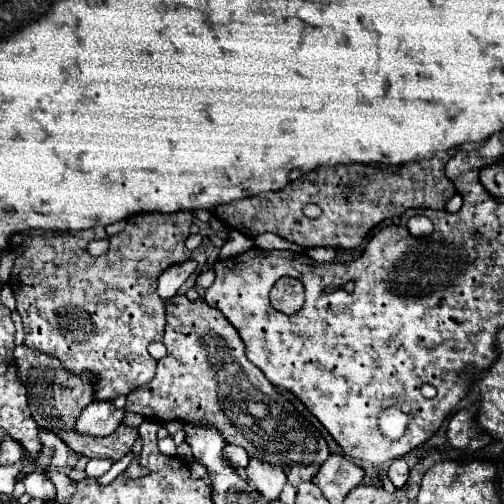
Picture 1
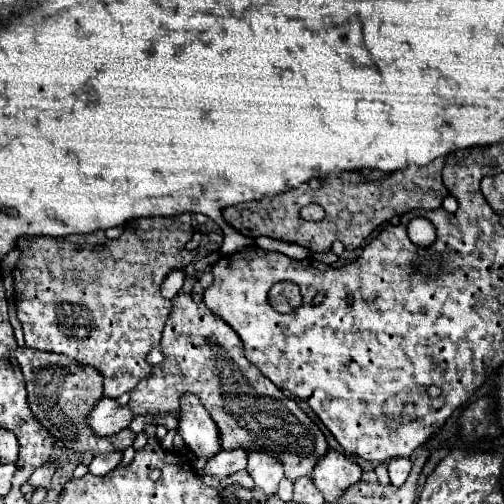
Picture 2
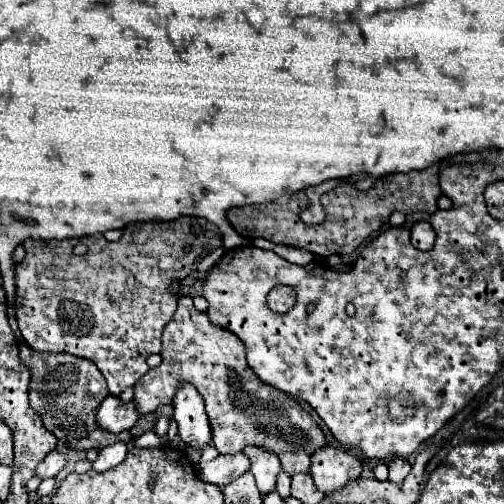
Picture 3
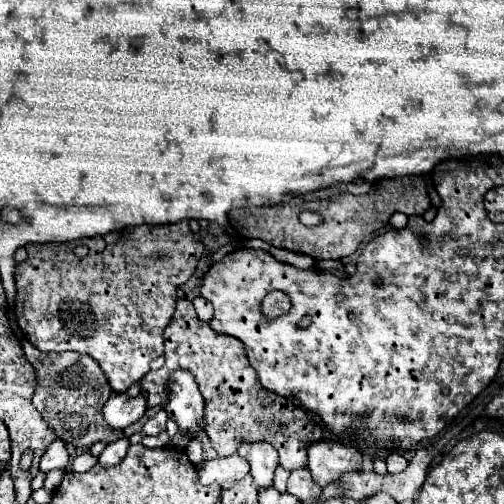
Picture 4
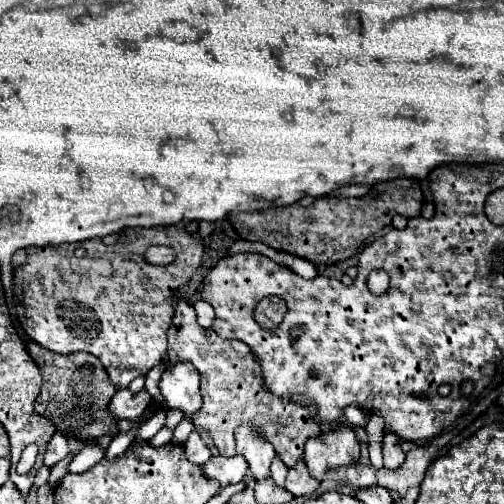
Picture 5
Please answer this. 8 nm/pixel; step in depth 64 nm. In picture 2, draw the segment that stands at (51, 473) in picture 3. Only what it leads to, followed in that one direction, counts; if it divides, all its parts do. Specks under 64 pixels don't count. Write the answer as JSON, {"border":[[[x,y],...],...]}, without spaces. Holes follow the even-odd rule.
{"border":[[[48,462],[48,464],[40,466],[40,468],[28,478],[28,484],[32,484],[34,490],[38,490],[38,488],[50,488],[52,474],[54,474],[54,464]]]}

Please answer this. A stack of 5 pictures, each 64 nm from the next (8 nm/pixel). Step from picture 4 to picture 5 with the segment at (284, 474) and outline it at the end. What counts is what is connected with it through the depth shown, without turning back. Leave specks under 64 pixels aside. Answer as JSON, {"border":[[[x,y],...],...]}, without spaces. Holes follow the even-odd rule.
{"border":[[[276,458],[276,460],[274,460],[274,464],[272,464],[272,478],[274,478],[276,486],[280,486],[280,488],[284,486],[286,474],[288,474],[288,468],[282,464],[282,460],[280,460],[280,458]]]}

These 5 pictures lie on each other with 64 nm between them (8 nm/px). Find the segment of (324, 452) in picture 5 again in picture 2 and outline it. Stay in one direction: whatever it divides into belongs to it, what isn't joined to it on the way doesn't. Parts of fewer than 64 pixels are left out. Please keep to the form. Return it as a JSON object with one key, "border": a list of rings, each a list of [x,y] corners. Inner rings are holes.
{"border":[[[328,450],[328,454],[316,464],[312,480],[316,488],[324,494],[326,502],[336,502],[344,490],[360,482],[362,468],[338,450]]]}

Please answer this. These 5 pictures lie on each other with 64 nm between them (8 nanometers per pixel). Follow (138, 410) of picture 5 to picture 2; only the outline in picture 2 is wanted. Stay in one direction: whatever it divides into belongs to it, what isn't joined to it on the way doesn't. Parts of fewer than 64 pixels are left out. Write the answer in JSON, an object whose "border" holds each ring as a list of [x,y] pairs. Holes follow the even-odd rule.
{"border":[[[102,398],[92,412],[88,414],[88,426],[98,434],[98,436],[110,436],[120,432],[130,424],[134,414],[128,410],[128,406],[118,406],[116,400],[112,398]]]}

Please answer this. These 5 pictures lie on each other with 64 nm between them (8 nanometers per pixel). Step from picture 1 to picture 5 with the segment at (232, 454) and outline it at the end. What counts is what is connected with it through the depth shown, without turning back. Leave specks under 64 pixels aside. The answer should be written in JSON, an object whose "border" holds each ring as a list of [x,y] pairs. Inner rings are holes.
{"border":[[[212,456],[204,466],[204,474],[212,480],[218,480],[222,488],[230,486],[230,484],[238,484],[242,482],[242,478],[248,472],[248,462],[242,456]]]}

